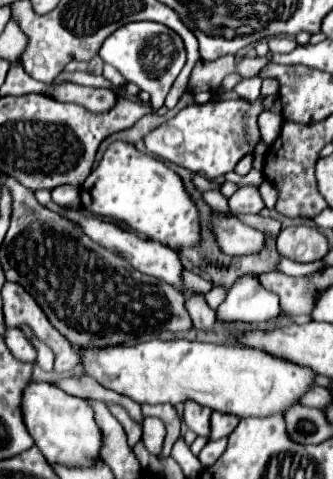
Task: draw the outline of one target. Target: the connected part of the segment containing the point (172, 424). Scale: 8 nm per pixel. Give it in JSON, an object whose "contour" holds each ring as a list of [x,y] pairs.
{"contour":[[[142,404],[140,408],[142,408],[142,414],[144,416],[154,414],[156,418],[160,418],[164,422],[164,426],[166,426],[166,442],[162,446],[160,458],[168,458],[170,456],[170,450],[172,450],[172,444],[180,438],[180,422],[182,420],[180,420],[178,412],[174,410],[172,404],[154,404],[154,406]]]}

